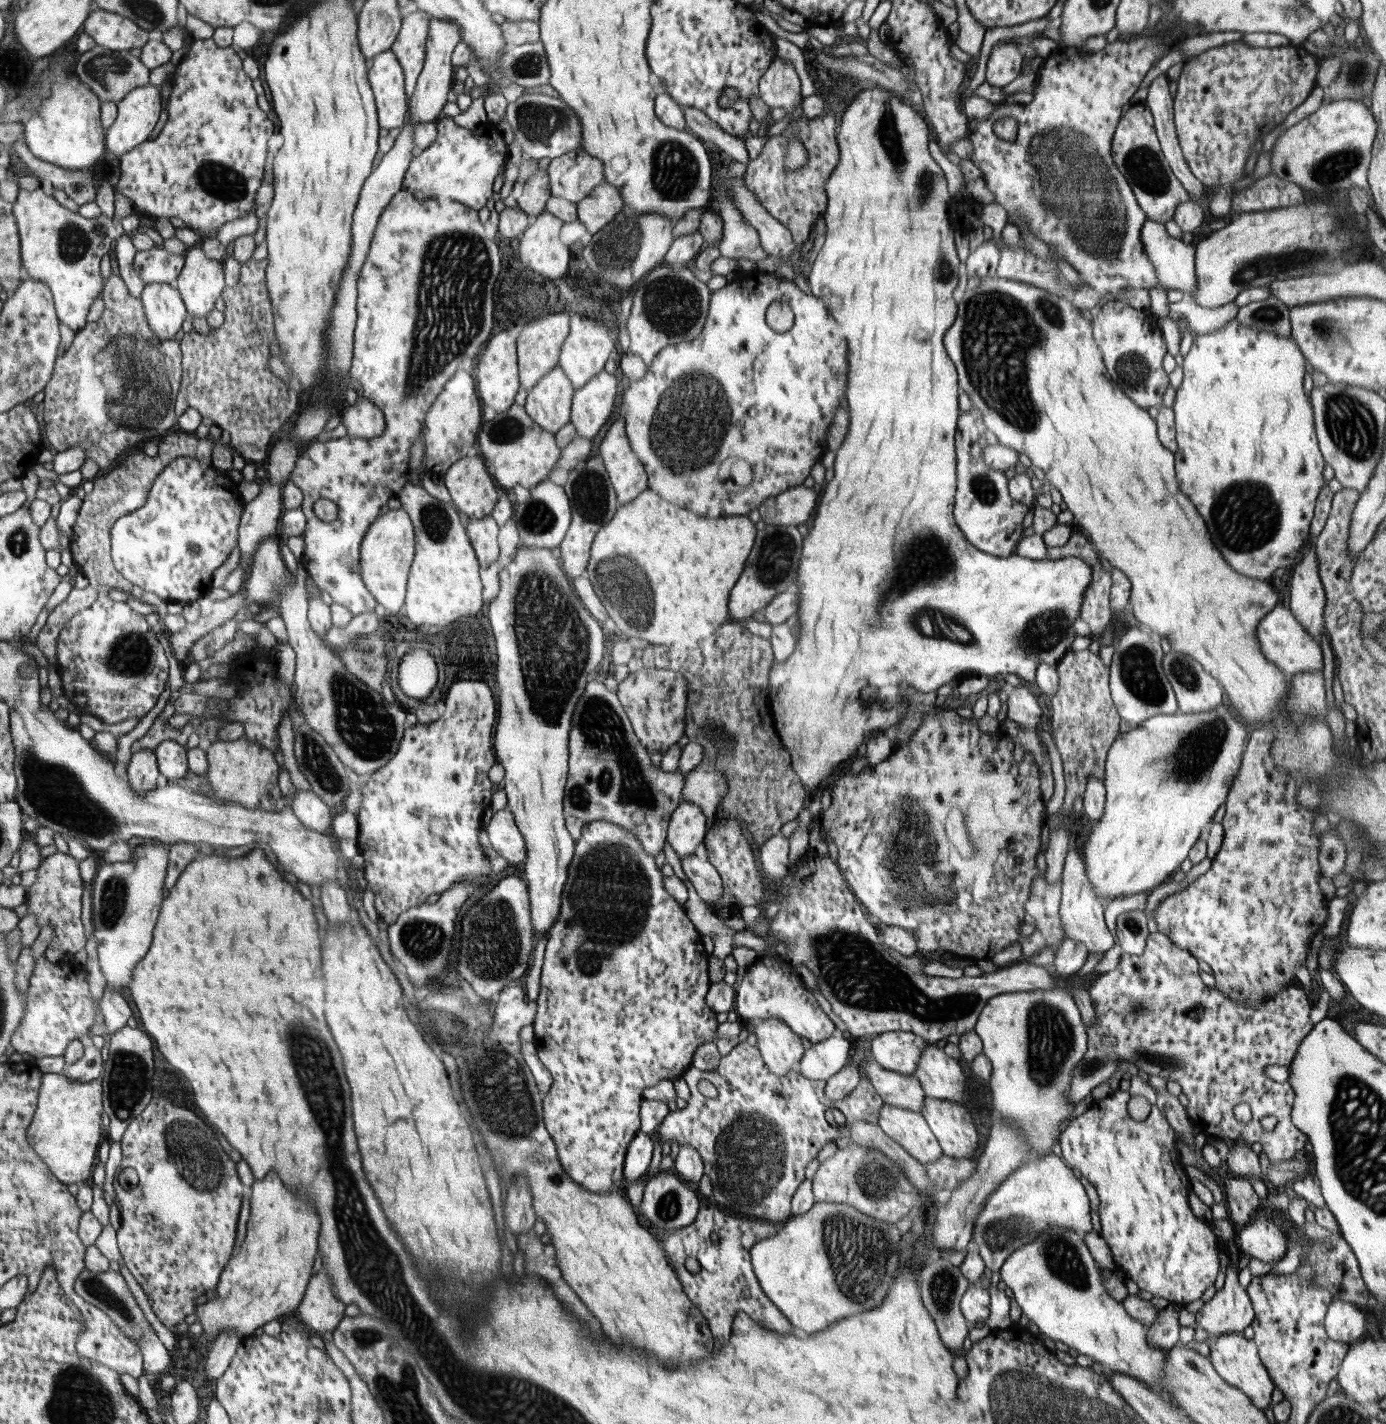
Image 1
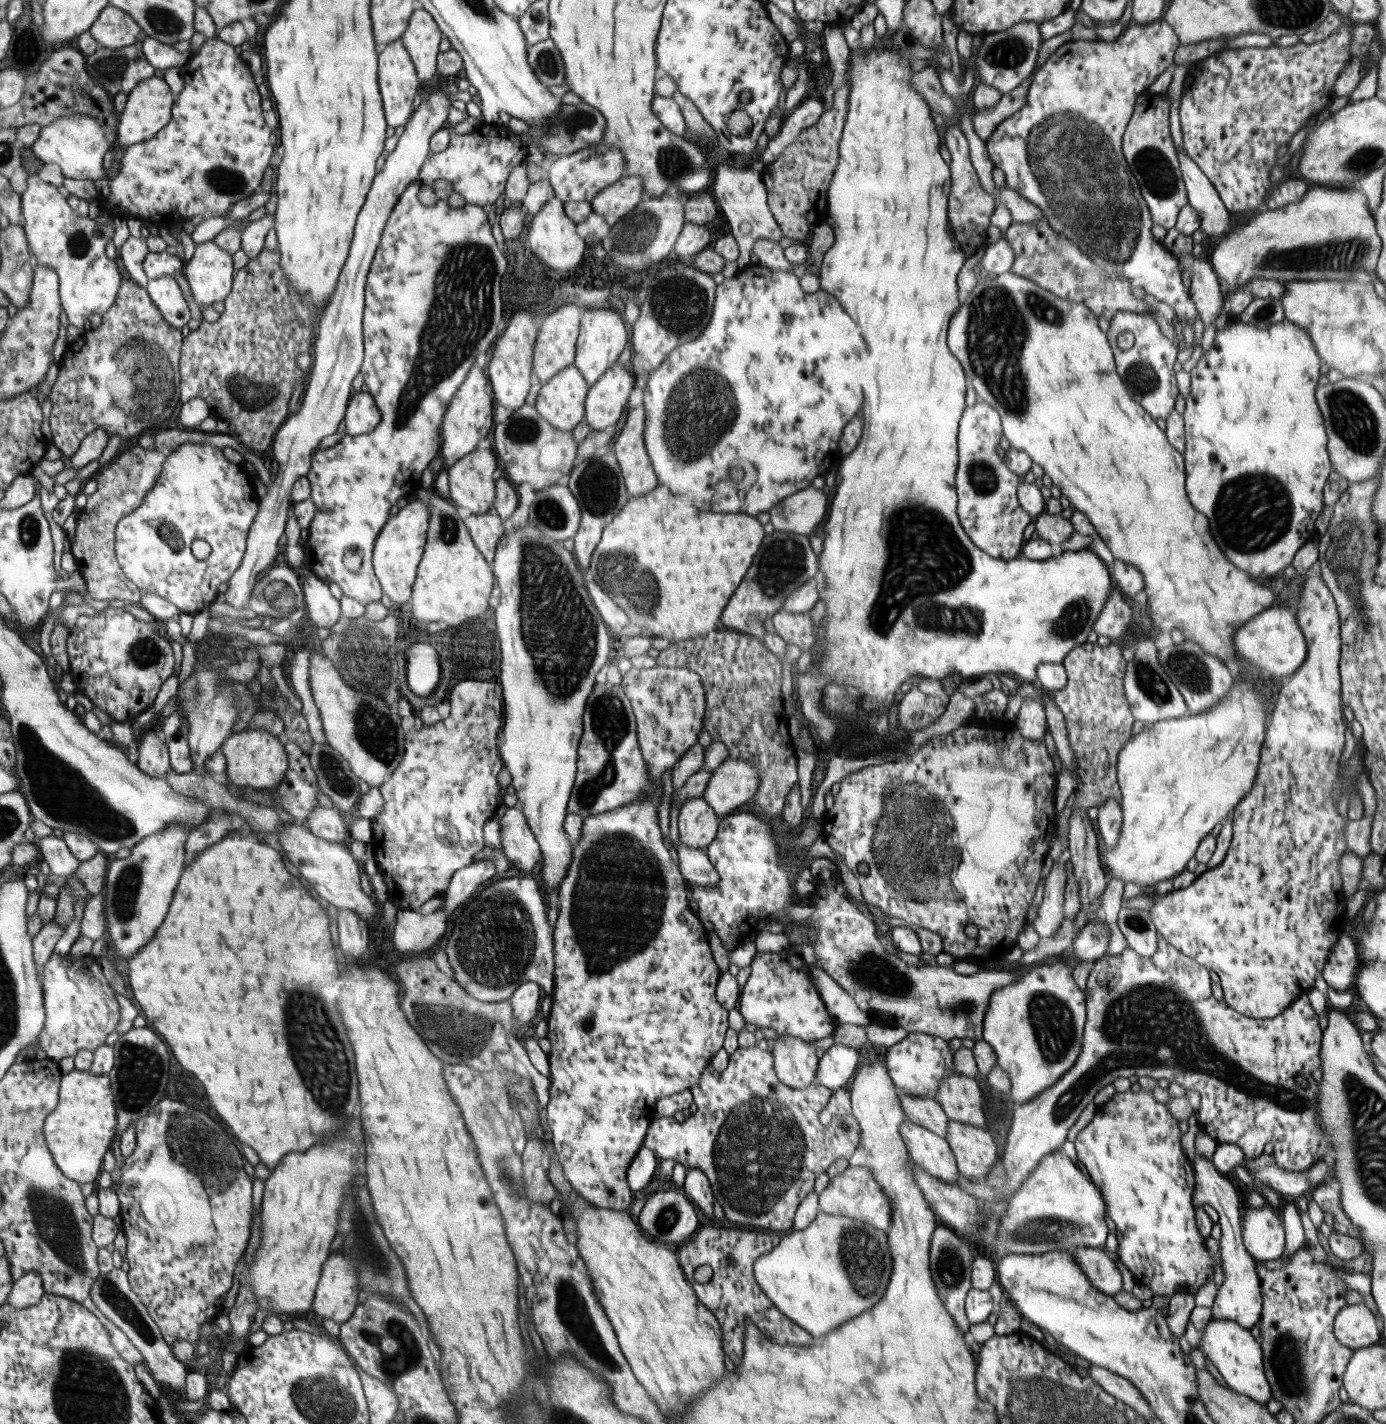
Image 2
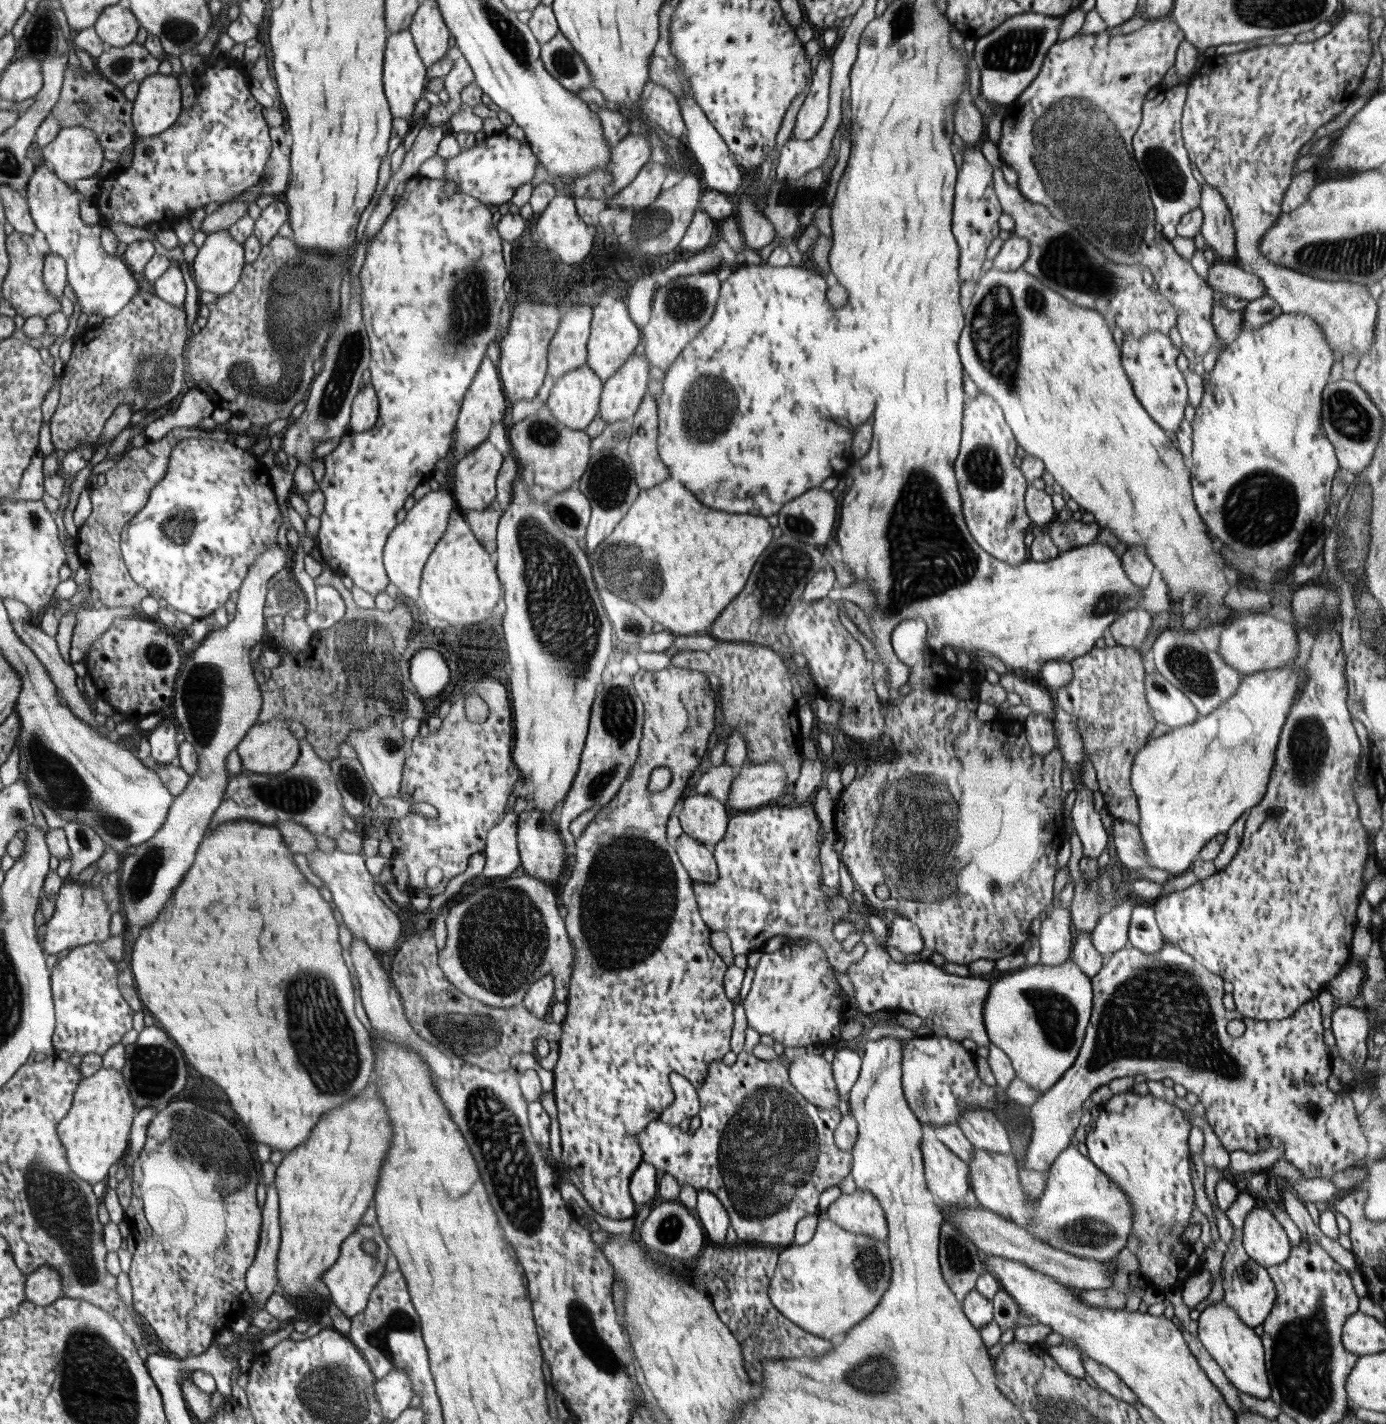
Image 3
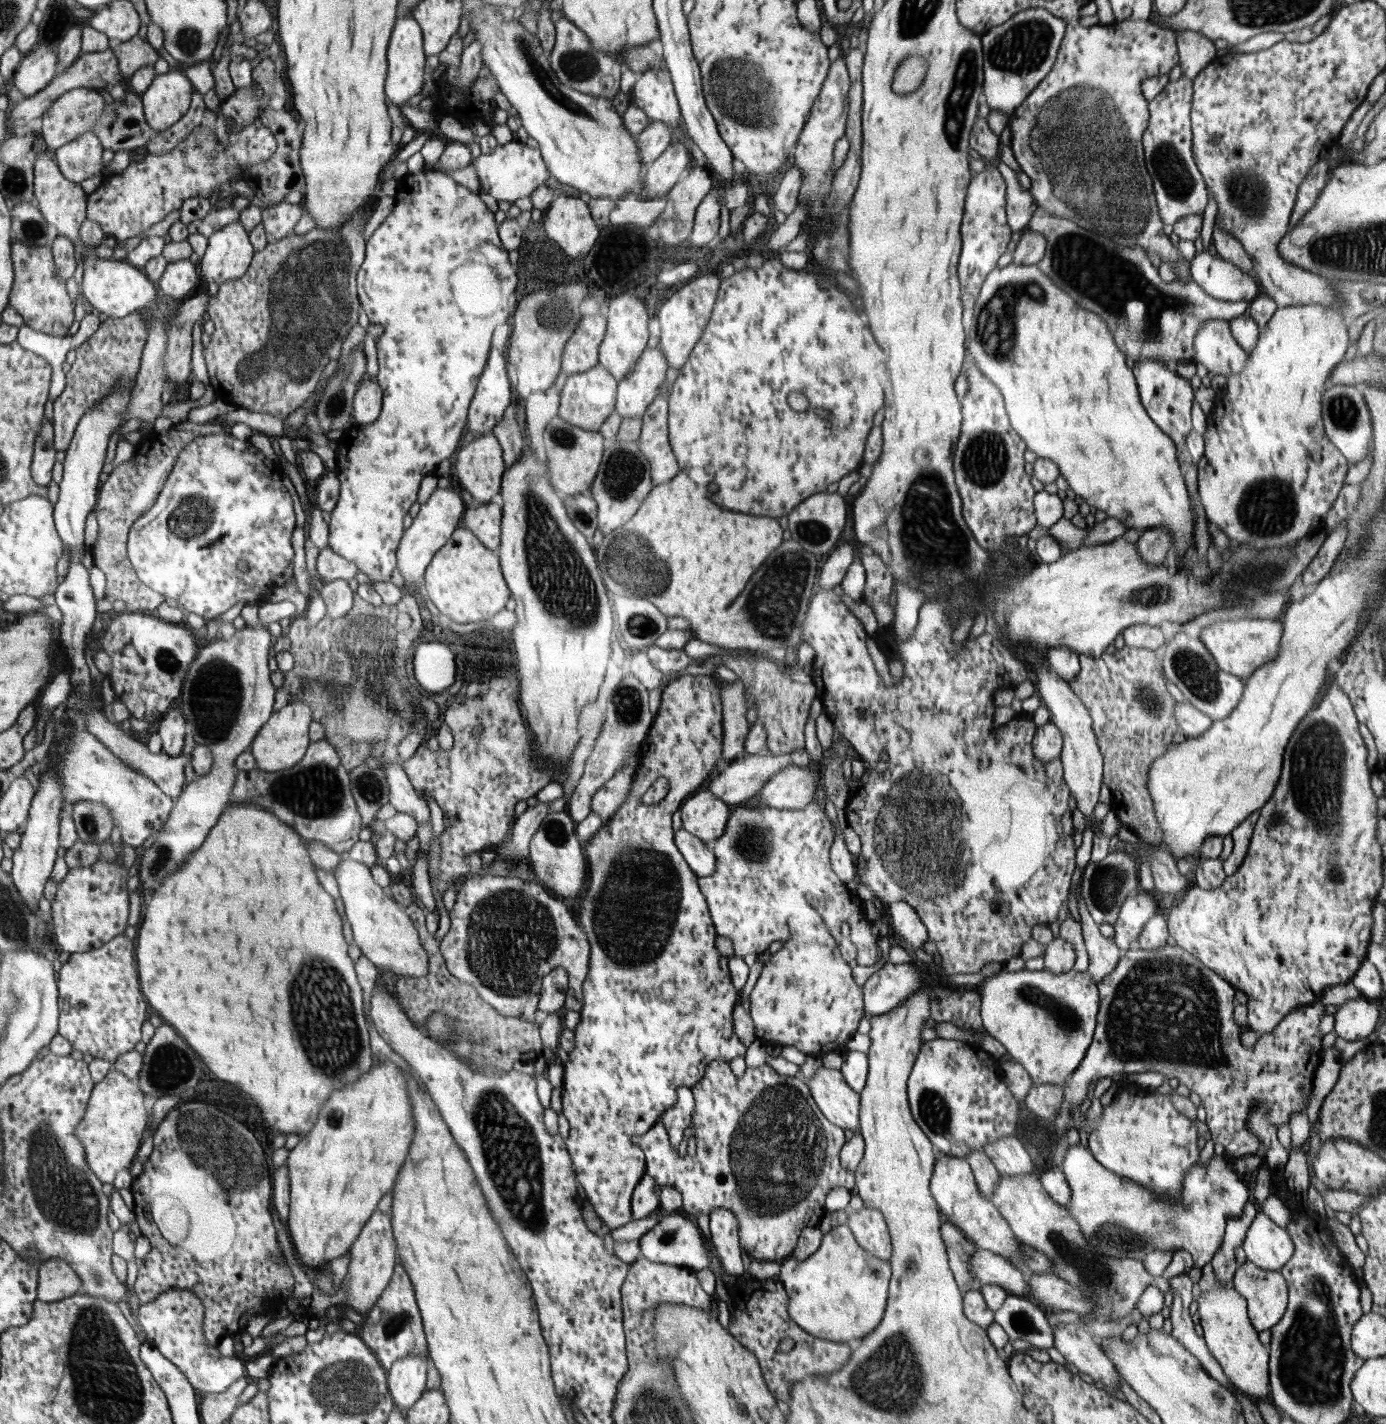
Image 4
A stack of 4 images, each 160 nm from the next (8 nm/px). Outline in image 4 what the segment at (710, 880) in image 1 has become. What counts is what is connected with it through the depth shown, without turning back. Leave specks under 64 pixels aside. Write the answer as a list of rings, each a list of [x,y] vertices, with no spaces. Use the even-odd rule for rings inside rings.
[[[683,828],[676,831],[675,839],[676,848],[698,877],[714,874],[716,858],[710,845]]]

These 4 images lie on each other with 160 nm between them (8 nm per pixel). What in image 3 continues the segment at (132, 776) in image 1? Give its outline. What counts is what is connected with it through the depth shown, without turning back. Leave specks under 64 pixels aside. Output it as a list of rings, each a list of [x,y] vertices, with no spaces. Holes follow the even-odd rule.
[[[163,717],[160,726],[147,733],[151,748],[152,762],[168,764],[179,757],[179,745],[176,744],[178,725],[172,719]]]

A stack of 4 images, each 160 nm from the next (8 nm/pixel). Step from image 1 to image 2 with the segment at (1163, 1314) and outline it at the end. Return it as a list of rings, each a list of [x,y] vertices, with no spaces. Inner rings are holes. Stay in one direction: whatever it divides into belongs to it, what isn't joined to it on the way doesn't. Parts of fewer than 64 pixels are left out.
[[[1182,1289],[1169,1299],[1170,1304],[1164,1311],[1166,1324],[1168,1324],[1173,1338],[1179,1339],[1185,1334],[1190,1312],[1195,1307],[1195,1294],[1188,1292],[1188,1289]]]

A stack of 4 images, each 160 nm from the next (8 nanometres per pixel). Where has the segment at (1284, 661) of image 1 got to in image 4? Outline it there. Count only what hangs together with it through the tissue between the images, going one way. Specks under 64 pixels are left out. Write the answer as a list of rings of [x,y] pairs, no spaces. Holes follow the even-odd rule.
[[[1240,614],[1240,620],[1221,619],[1203,628],[1199,635],[1204,646],[1208,649],[1208,652],[1210,652],[1211,657],[1220,667],[1220,670],[1238,676],[1243,680],[1247,679],[1258,667],[1261,667],[1263,664],[1277,657],[1283,633],[1283,623],[1281,619],[1279,619],[1279,622],[1274,622],[1274,620],[1270,619],[1251,618],[1249,614],[1244,614],[1244,616],[1246,616],[1246,618],[1242,618],[1242,614]]]

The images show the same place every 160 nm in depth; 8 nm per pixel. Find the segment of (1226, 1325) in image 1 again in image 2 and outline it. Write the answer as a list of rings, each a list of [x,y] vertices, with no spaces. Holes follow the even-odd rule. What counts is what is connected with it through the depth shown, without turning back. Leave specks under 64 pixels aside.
[[[1196,1154],[1193,1162],[1195,1170],[1195,1189],[1193,1205],[1204,1206],[1211,1204],[1219,1214],[1218,1223],[1221,1226],[1221,1239],[1219,1240],[1219,1253],[1224,1270],[1224,1283],[1218,1289],[1216,1300],[1212,1308],[1211,1320],[1232,1320],[1238,1326],[1252,1329],[1259,1321],[1262,1310],[1262,1294],[1260,1294],[1260,1280],[1256,1274],[1256,1261],[1245,1249],[1240,1218],[1240,1198],[1232,1182],[1223,1175],[1205,1156]]]

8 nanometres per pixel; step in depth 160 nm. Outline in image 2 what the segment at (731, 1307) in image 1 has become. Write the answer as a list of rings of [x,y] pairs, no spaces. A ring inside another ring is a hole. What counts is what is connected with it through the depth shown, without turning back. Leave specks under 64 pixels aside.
[[[714,1223],[700,1227],[695,1234],[684,1243],[674,1247],[678,1254],[678,1262],[684,1272],[684,1278],[705,1307],[708,1307],[718,1320],[722,1330],[723,1349],[725,1355],[736,1364],[742,1362],[744,1356],[743,1334],[746,1319],[758,1328],[762,1335],[776,1344],[792,1346],[808,1346],[812,1338],[806,1330],[797,1326],[782,1314],[760,1289],[754,1276],[754,1261],[759,1256],[777,1247],[782,1234],[773,1231],[742,1231],[730,1229],[723,1224]],[[708,1265],[712,1268],[712,1279],[700,1284],[694,1280],[694,1271],[698,1266]]]

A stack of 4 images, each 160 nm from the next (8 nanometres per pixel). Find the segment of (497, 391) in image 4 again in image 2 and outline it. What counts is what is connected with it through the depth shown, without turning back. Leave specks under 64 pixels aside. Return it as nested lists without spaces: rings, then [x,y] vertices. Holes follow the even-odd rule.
[[[477,365],[468,372],[467,380],[461,384],[457,394],[453,396],[443,419],[444,443],[442,443],[441,456],[444,461],[444,470],[448,470],[454,463],[477,450],[478,442],[486,438],[488,432],[492,430],[492,424],[495,421],[492,410],[495,408],[492,406],[493,388],[490,388],[490,383],[491,380],[488,380],[486,372]]]

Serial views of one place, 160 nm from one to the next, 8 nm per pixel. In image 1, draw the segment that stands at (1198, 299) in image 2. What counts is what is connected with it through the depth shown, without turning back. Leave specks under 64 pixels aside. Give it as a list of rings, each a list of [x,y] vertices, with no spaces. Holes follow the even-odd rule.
[[[1147,220],[1141,230],[1141,241],[1144,250],[1150,257],[1151,263],[1156,267],[1160,286],[1169,290],[1181,290],[1191,301],[1197,278],[1195,277],[1195,248],[1191,243],[1184,243],[1180,238],[1174,238],[1167,233],[1165,223]]]

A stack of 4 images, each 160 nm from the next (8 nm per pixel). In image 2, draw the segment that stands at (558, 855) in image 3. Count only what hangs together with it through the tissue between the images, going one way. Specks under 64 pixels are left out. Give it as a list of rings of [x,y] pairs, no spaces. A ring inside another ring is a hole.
[[[508,807],[498,822],[500,822],[502,852],[511,866],[527,873],[534,872],[534,868],[538,868],[542,860],[542,852],[532,828],[528,827],[527,816],[516,807]]]

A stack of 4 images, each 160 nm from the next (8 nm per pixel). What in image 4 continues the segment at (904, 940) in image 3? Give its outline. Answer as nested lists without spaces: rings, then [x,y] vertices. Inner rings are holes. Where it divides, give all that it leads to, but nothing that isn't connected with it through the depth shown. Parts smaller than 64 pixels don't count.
[[[904,901],[888,904],[885,909],[891,932],[900,934],[907,942],[904,948],[911,953],[913,948],[921,948],[929,936],[917,910]]]

